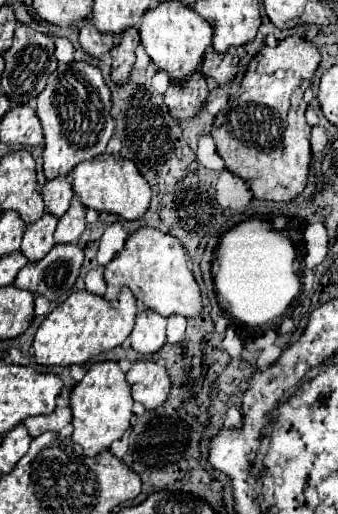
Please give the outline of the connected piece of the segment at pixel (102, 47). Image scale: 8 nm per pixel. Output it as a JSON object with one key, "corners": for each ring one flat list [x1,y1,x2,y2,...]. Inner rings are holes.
{"corners":[[87,20,87,24,79,26,79,44,83,48,85,54,89,54,91,58,105,58,105,54,115,46,113,36,99,36,99,32,95,32,95,26,91,24,91,20]]}

